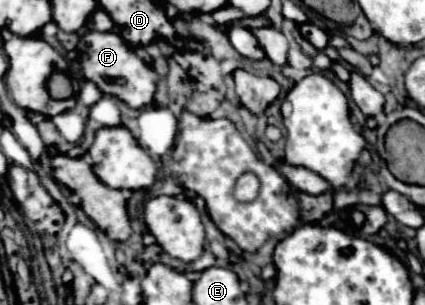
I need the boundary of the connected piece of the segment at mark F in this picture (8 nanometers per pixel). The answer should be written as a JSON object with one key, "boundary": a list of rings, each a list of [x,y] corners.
{"boundary":[[[87,32],[79,44],[77,44],[77,54],[79,54],[79,66],[81,74],[91,80],[103,94],[115,96],[123,100],[129,108],[143,108],[153,102],[155,94],[155,84],[157,84],[157,74],[155,70],[145,64],[133,48],[129,48],[123,38],[115,32]]]}

